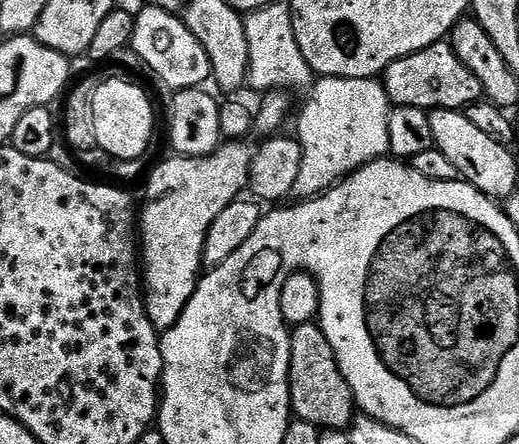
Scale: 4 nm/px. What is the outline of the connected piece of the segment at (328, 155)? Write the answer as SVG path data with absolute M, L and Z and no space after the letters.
M320 78L310 88L311 100L299 115L297 138L303 156L293 191L300 200L314 199L357 169L384 158L389 152L392 104L382 82L374 79Z

